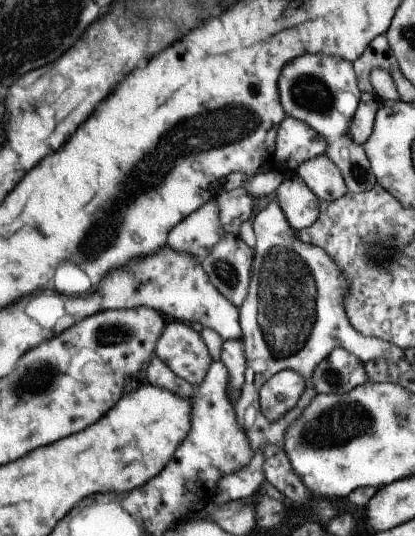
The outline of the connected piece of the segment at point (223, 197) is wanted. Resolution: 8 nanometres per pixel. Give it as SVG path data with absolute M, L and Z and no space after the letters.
M244 187L230 191L219 190L215 201L218 203L220 229L226 233L238 234L241 224L250 218L255 209L252 200L252 195L248 195Z

